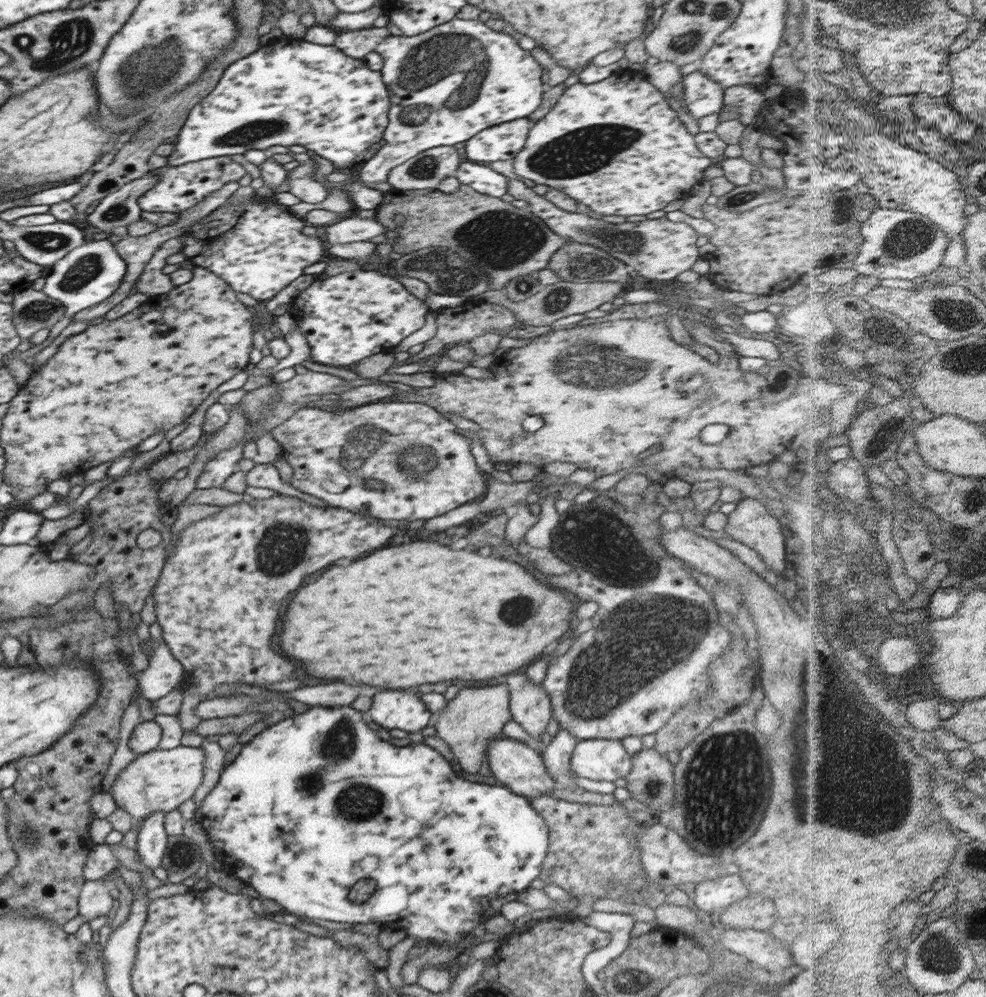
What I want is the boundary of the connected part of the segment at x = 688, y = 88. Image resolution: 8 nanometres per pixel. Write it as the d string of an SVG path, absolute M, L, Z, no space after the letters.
M694 71L683 77L685 94L681 97L687 111L697 120L723 108L725 89L706 73Z

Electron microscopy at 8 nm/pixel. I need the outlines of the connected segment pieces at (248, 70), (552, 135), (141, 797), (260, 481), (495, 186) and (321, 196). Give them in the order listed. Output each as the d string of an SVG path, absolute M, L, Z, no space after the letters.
M298 41L282 47L260 46L256 52L230 64L210 94L190 110L178 134L174 152L167 158L168 164L178 166L207 158L244 154L252 149L298 144L330 160L338 166L338 171L348 171L361 159L366 148L382 140L389 123L390 105L389 90L381 71L371 70L362 60L344 54L334 45Z
M614 73L608 78L595 82L594 84L580 84L576 83L569 86L558 102L552 107L552 110L533 123L528 138L526 139L524 148L514 157L514 172L520 178L532 180L536 184L545 184L550 188L561 190L565 195L573 198L575 201L589 206L594 212L598 212L602 216L614 214L614 216L636 216L642 214L650 214L656 210L662 210L672 200L687 198L692 194L692 186L700 183L703 180L704 170L714 162L708 158L703 152L698 150L696 146L695 136L688 133L684 123L680 121L678 113L674 111L670 104L666 101L664 93L660 92L653 84L648 82L648 79L643 74L622 74Z
M178 746L173 750L161 750L159 748L142 754L134 759L124 771L120 772L114 782L111 795L118 807L132 815L136 823L128 832L124 833L119 846L129 850L136 850L138 833L145 818L156 811L177 810L178 806L188 798L193 798L198 787L204 779L204 767L206 754L202 748L190 748L190 746Z
M255 464L247 472L247 486L254 488L266 488L280 495L298 497L306 503L316 507L329 507L326 501L316 496L310 496L298 488L294 488L290 483L284 483L278 474L278 470L272 464Z
M464 159L453 174L461 184L472 187L476 192L494 198L507 193L509 178L494 171L484 163L475 163Z
M305 153L294 154L294 158L301 162L301 165L290 171L289 191L300 198L302 202L310 204L322 202L328 196L328 189L326 184L318 183L312 179L315 162L310 160Z

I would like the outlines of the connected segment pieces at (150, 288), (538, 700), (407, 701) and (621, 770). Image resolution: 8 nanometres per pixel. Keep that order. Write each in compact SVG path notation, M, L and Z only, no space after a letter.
M178 238L164 242L158 248L152 260L146 264L138 280L138 287L136 287L138 292L154 298L172 291L175 288L175 284L170 282L170 278L163 274L162 270L166 265L166 259L172 254L180 253L182 248L182 241L178 240Z
M524 681L524 685L517 690L512 690L509 698L510 714L512 714L512 721L518 723L534 741L540 742L542 734L546 732L546 728L553 718L553 706L551 705L551 698L546 692L542 684Z
M406 690L380 692L374 696L372 704L372 720L386 728L405 730L406 733L422 731L428 726L430 710L424 702Z
M602 738L579 741L570 762L577 776L612 783L628 777L632 767L633 756L626 752L621 740Z

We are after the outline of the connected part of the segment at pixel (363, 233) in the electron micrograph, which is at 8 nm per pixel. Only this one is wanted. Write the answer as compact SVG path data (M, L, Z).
M356 213L349 214L338 220L337 223L332 223L321 230L322 238L331 245L348 244L350 242L367 242L375 240L376 236L385 235L386 228L378 222L376 216L374 217L358 217Z

